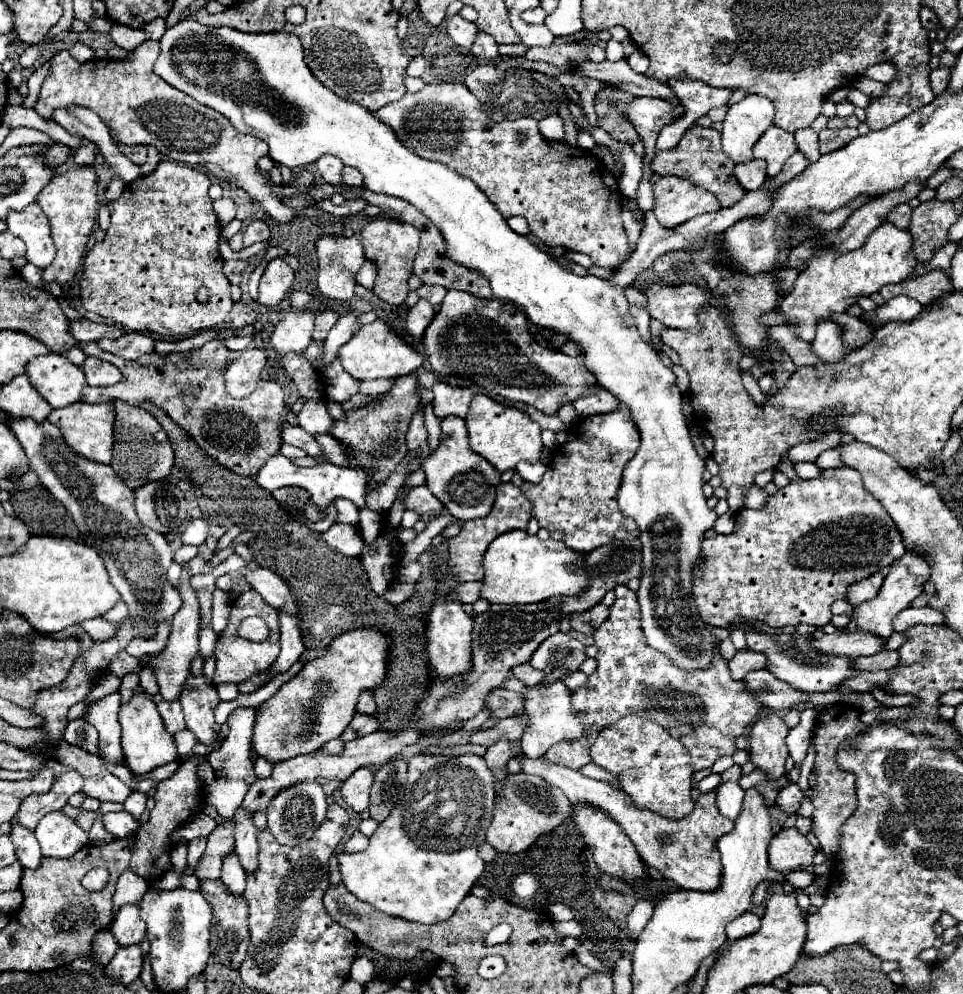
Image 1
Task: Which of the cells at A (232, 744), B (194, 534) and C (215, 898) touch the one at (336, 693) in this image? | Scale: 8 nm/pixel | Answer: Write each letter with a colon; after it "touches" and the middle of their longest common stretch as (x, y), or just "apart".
A: touches (252, 734)
B: apart
C: apart

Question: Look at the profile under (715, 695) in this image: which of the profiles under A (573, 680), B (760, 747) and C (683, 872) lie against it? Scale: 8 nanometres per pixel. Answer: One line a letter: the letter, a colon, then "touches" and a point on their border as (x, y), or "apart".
A: touches (582, 687)
B: touches (751, 724)
C: touches (560, 763)

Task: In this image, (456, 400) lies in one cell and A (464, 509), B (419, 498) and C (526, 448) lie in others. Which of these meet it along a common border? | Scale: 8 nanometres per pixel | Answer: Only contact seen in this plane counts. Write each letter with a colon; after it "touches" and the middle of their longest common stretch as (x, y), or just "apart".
A: touches (453, 415)
B: apart
C: touches (467, 406)

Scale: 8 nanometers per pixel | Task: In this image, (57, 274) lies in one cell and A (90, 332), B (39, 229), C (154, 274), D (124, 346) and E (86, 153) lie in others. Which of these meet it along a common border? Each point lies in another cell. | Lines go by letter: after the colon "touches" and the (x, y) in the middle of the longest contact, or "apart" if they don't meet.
A: apart
B: touches (50, 232)
C: touches (82, 258)
D: apart
E: touches (82, 165)

